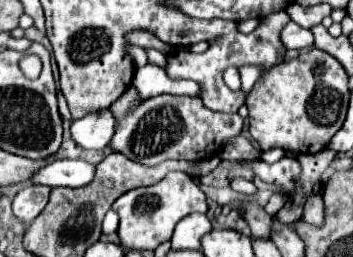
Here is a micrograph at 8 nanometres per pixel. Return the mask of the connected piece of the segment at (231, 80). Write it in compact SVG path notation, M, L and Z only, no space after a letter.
M229 68L225 70L225 84L231 88L231 90L241 90L241 76L239 76L239 70L237 68Z

